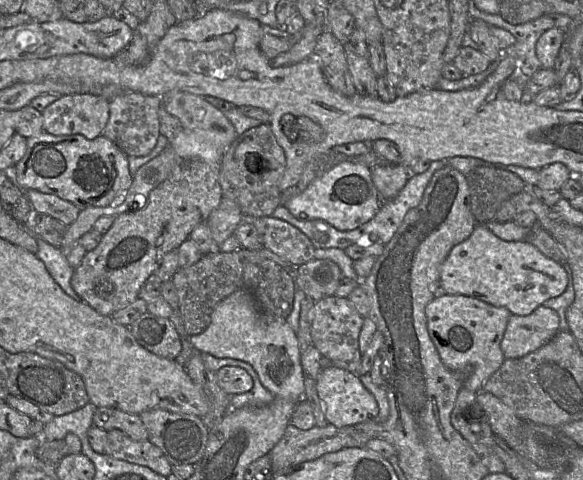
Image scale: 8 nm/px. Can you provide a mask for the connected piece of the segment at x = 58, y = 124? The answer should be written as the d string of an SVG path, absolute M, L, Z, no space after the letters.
M68 94L44 109L43 130L57 136L79 134L92 140L103 134L109 114L109 100L102 96Z

